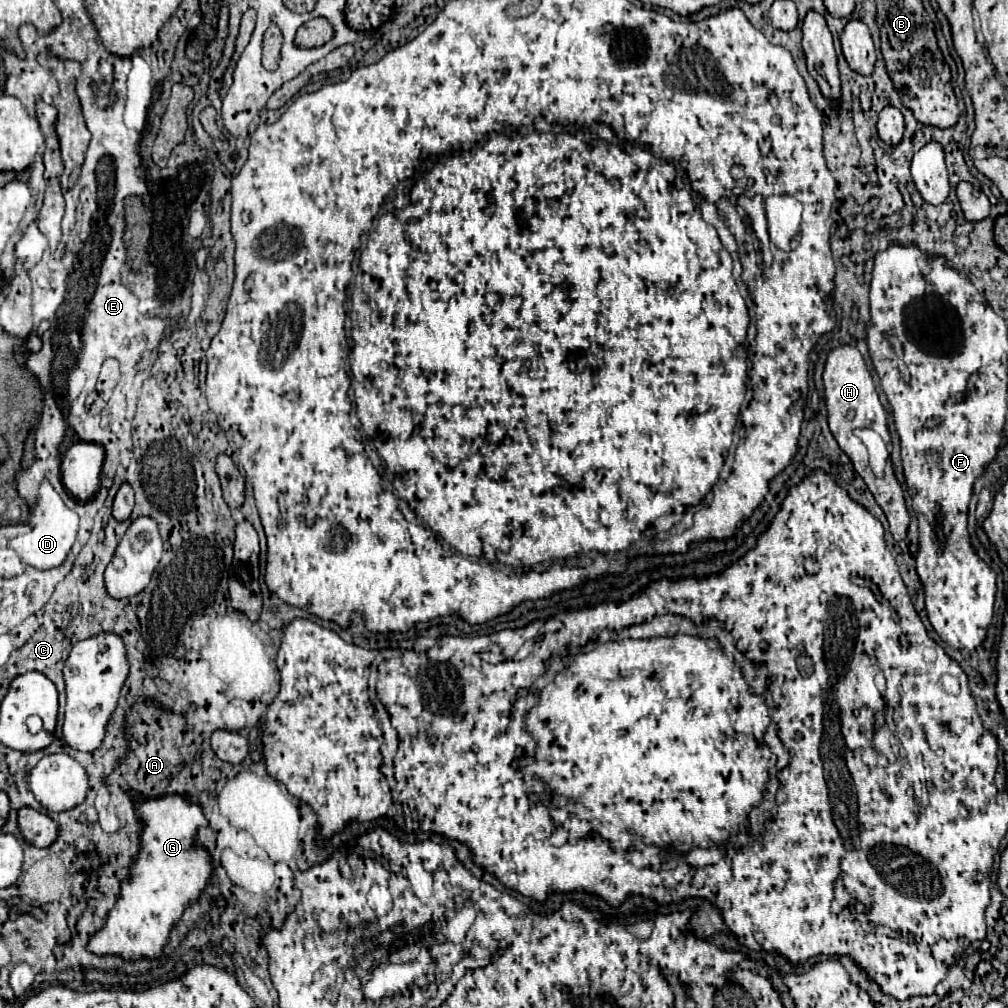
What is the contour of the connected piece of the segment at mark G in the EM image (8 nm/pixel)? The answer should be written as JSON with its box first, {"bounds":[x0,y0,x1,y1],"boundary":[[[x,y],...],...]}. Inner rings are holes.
{"bounds":[87,795,211,959],"boundary":[[[165,795],[149,801],[135,801],[145,829],[141,835],[141,851],[133,863],[131,879],[123,881],[121,897],[113,911],[107,915],[107,923],[95,939],[87,945],[97,955],[121,955],[125,959],[161,957],[163,947],[169,941],[169,931],[183,915],[187,903],[201,895],[201,889],[211,875],[211,857],[203,847],[193,843],[195,831],[207,825],[201,807],[189,803],[181,795]]]}

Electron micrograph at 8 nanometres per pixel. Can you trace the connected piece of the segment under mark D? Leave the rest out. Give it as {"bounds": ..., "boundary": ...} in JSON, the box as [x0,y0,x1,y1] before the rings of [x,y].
{"bounds":[9,483,79,569],"boundary":[[[43,483],[39,489],[37,507],[31,511],[31,517],[29,517],[31,531],[11,539],[9,545],[19,553],[25,565],[31,565],[35,569],[53,569],[53,567],[59,567],[69,555],[77,539],[77,523],[79,523],[77,513],[65,507],[61,497],[55,493],[55,489],[49,483]]]}

